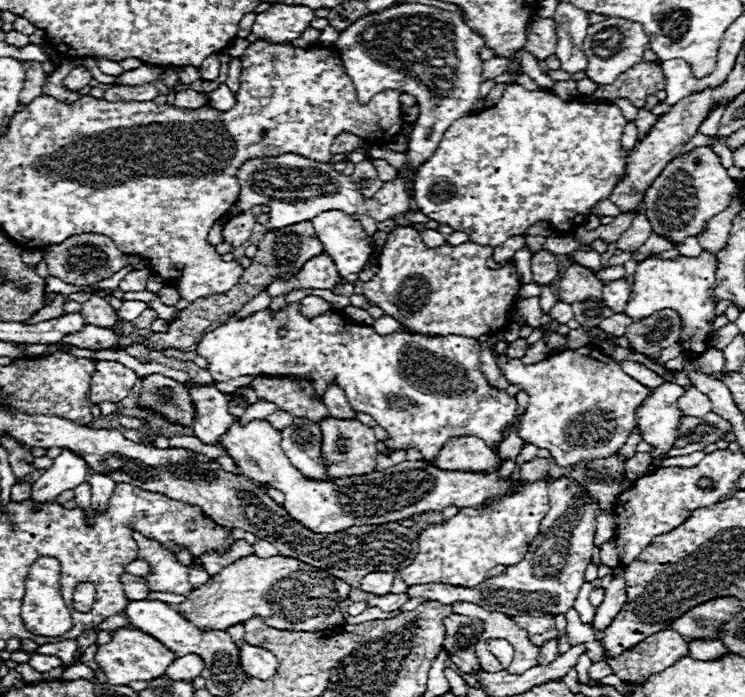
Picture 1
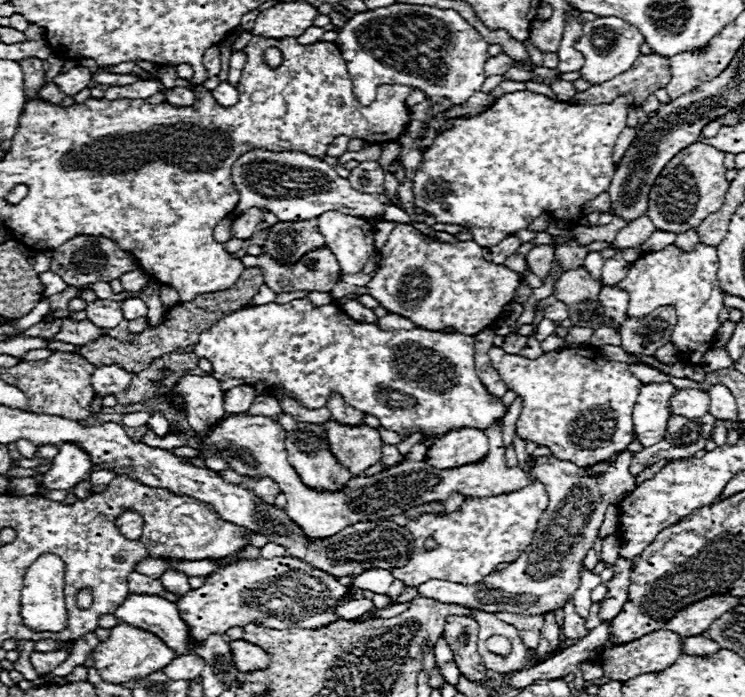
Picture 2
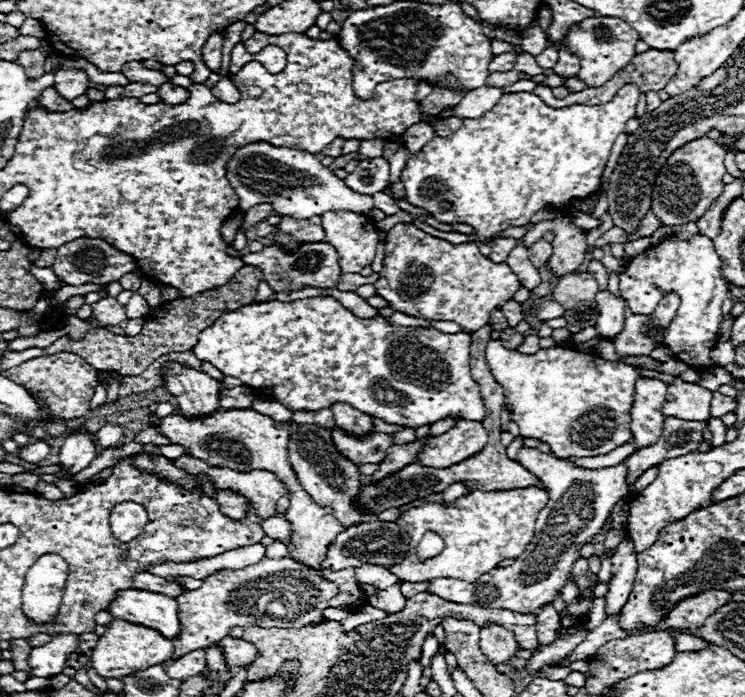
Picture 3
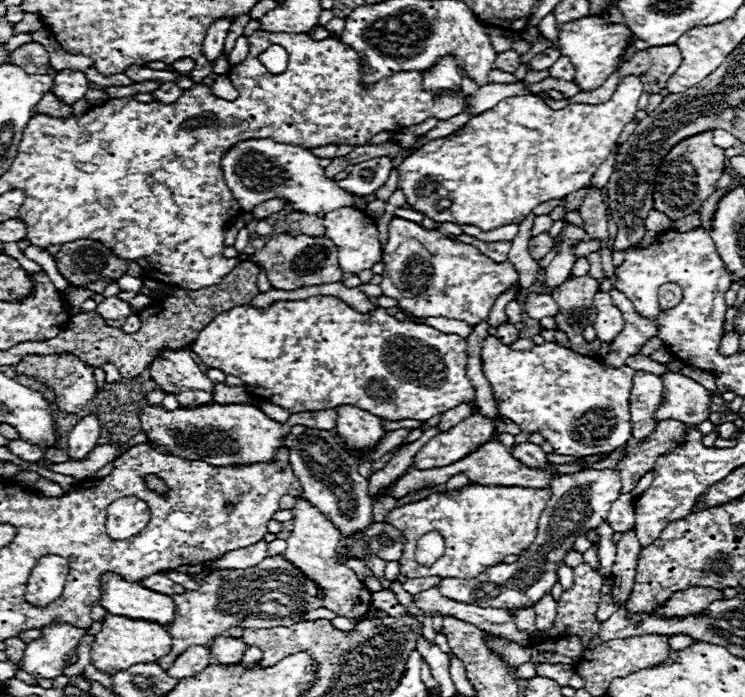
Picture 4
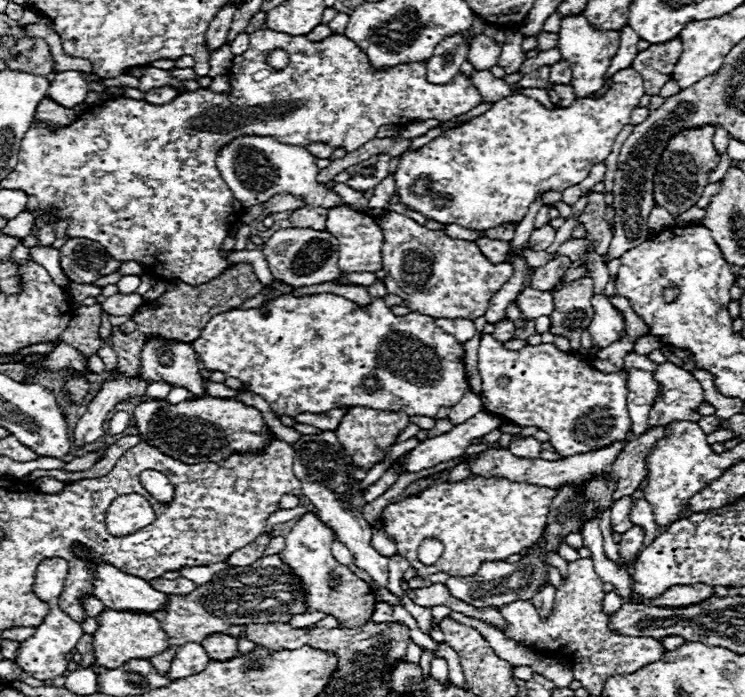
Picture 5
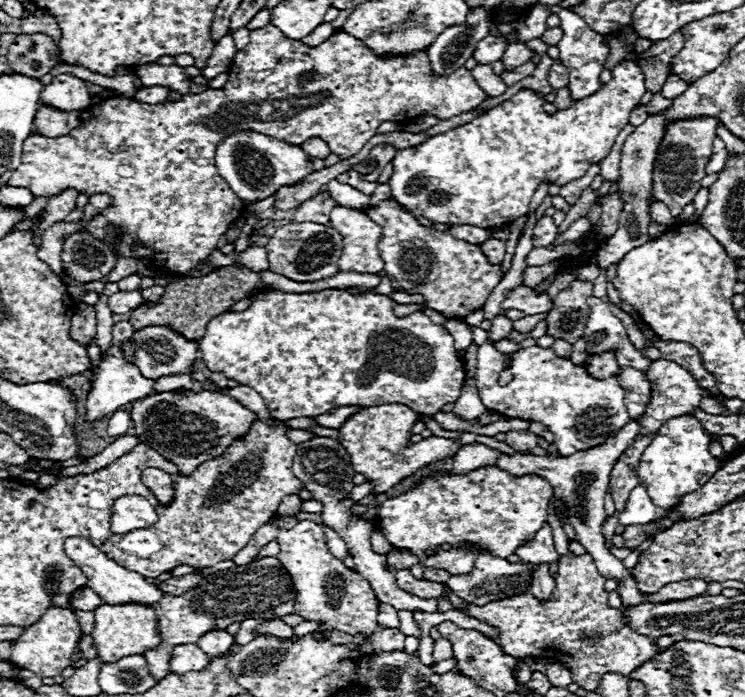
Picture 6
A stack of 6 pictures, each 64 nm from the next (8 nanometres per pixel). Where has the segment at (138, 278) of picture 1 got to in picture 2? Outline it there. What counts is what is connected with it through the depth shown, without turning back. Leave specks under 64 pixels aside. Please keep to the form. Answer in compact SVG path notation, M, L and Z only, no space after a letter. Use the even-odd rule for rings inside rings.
M144 270L126 272L126 274L120 278L120 282L122 282L122 288L124 288L126 292L140 292L140 290L146 286L146 282L148 282L148 274L146 274Z

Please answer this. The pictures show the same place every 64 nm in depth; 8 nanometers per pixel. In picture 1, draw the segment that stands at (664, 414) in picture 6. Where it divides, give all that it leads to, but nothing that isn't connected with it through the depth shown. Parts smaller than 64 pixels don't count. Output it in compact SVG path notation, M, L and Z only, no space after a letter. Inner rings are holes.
M690 388L686 390L680 398L678 398L678 406L680 406L680 412L684 416L696 416L696 418L702 418L704 414L712 412L712 402L706 394L702 394L700 390L696 388Z

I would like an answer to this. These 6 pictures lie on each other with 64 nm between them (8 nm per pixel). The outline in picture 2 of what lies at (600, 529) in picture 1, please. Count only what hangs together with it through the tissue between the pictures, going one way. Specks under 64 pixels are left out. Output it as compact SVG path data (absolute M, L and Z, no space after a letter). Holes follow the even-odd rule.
M610 506L604 514L604 524L600 526L600 538L606 538L608 534L616 532L616 528L618 528L618 508Z

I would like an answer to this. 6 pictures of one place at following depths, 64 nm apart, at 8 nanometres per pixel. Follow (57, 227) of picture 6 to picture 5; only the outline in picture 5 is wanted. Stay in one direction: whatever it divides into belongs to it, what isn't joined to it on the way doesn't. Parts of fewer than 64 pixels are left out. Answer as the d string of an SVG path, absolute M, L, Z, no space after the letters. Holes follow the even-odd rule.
M54 246L30 248L30 258L32 258L34 262L42 264L42 266L48 270L48 274L52 276L52 280L54 280L58 286L66 288L66 286L70 284L70 280L68 280L66 274L62 272L62 268L60 268L60 264L58 264L58 256L60 256L60 252L58 252L58 248L54 248Z

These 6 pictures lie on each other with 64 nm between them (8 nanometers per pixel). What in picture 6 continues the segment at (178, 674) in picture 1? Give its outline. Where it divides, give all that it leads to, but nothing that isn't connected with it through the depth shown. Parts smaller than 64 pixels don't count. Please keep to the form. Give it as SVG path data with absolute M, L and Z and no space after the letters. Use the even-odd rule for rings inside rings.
M180 644L174 648L170 658L170 672L174 674L186 674L186 672L198 672L204 670L210 662L210 656L204 654L196 644Z

